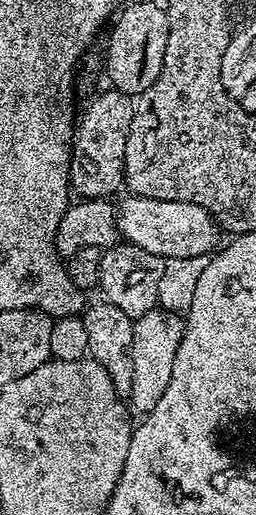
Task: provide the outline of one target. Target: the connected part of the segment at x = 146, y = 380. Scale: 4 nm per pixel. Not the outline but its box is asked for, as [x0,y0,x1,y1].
[128,307,184,415]

